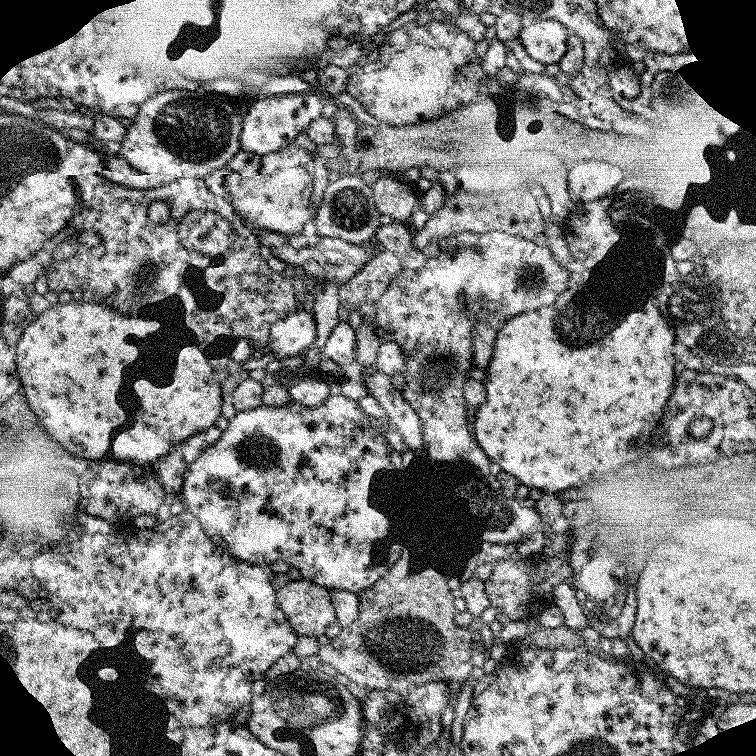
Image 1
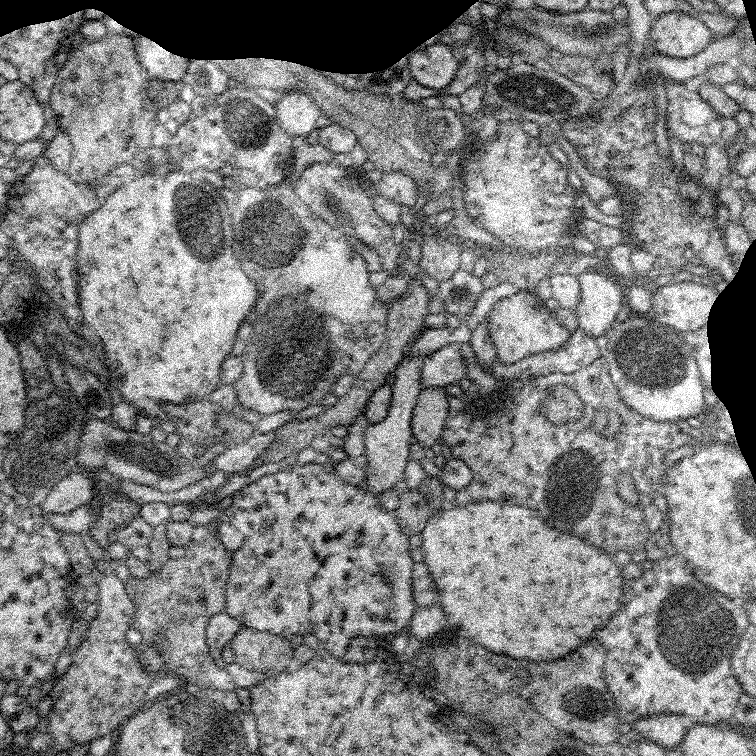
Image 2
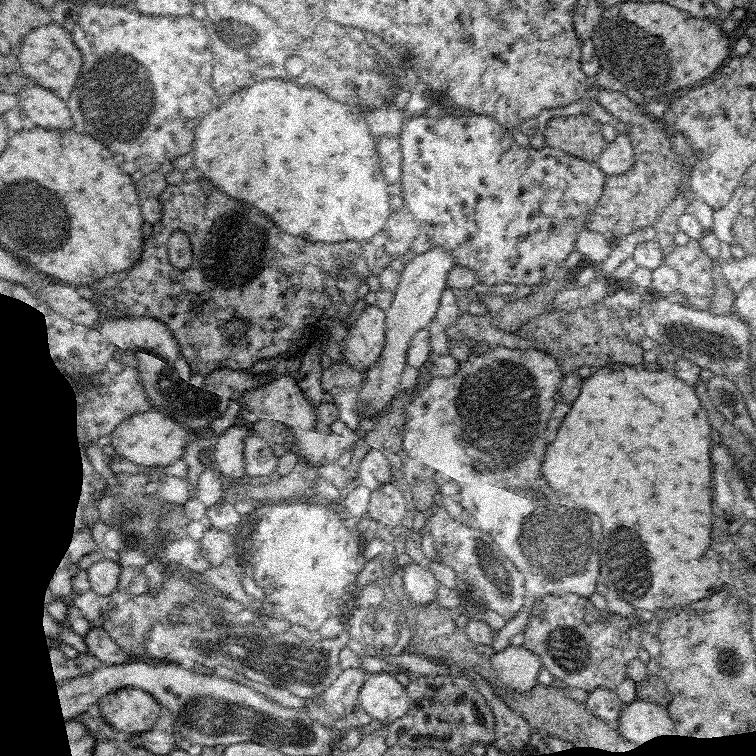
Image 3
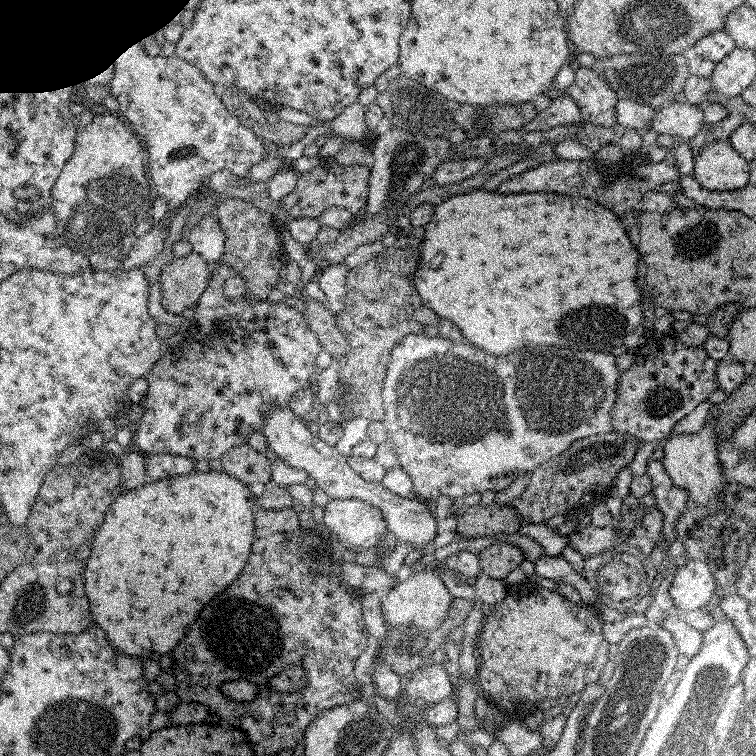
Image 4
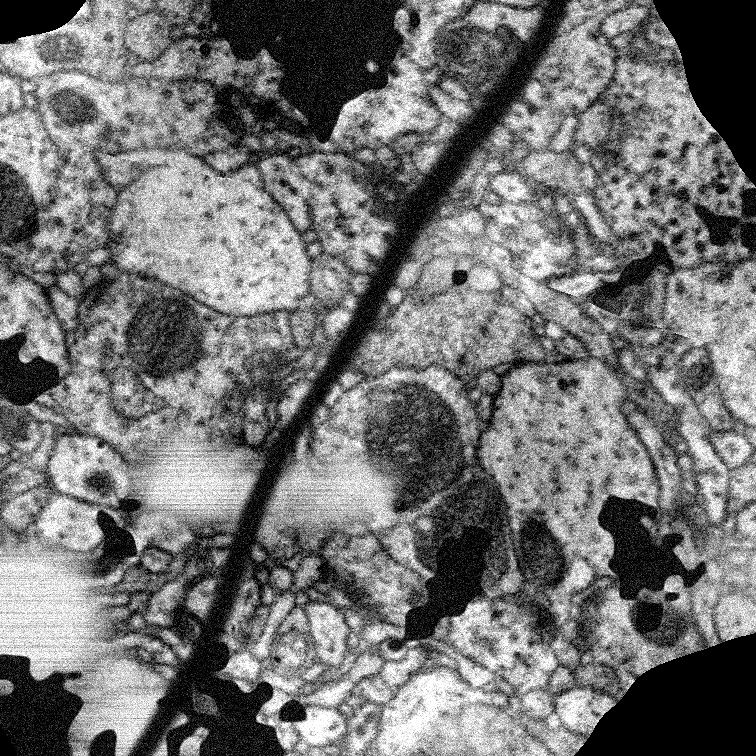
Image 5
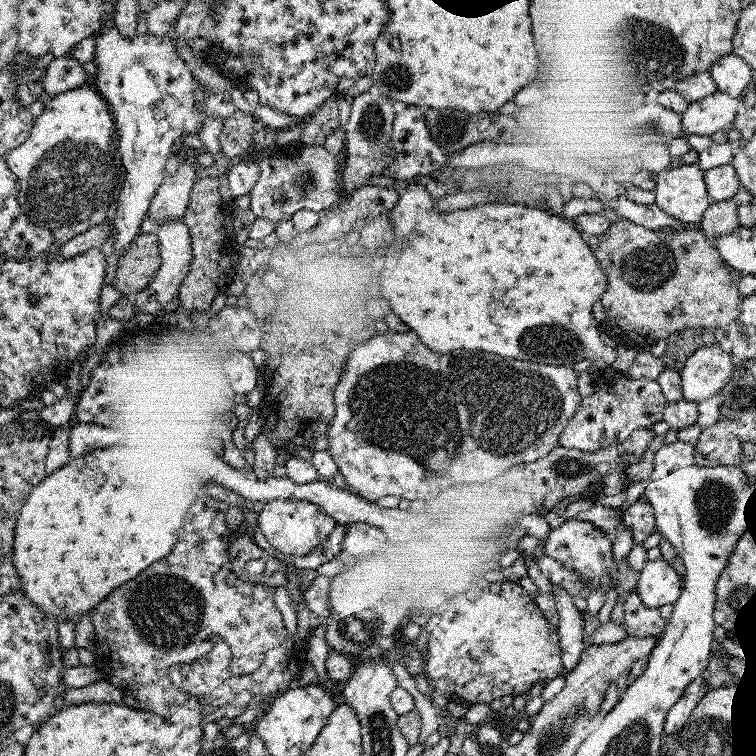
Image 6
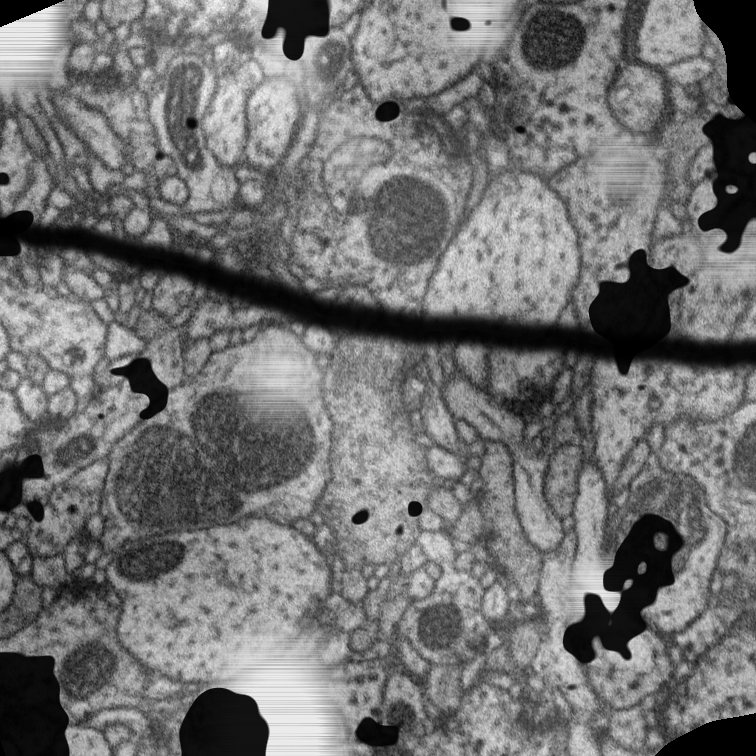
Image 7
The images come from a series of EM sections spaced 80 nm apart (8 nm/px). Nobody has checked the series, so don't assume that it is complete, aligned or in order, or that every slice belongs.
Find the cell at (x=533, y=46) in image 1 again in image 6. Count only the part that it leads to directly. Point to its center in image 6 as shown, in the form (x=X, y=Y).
(x=659, y=585)

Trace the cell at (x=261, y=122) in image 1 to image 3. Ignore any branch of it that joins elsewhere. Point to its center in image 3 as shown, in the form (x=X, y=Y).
(x=228, y=452)

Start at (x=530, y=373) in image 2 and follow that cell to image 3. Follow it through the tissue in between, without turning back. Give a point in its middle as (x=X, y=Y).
(x=220, y=385)

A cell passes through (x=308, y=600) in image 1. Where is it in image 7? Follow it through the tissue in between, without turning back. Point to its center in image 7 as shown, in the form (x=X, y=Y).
(x=559, y=488)

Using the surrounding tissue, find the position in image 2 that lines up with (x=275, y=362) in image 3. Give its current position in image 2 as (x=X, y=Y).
(x=520, y=376)

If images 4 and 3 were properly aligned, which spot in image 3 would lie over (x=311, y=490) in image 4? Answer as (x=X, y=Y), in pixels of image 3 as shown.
(x=389, y=298)

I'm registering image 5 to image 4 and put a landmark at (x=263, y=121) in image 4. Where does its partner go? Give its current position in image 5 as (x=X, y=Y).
(x=573, y=153)

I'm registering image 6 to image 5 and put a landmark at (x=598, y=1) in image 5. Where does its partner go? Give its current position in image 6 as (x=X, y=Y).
(x=100, y=25)

